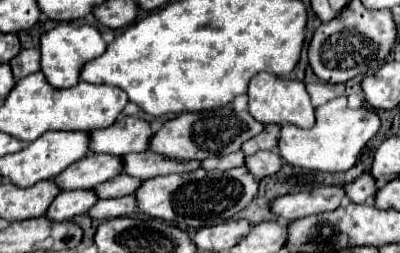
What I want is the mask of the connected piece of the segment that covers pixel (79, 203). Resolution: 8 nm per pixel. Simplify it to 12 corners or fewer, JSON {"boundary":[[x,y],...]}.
{"boundary":[[84,189],[58,193],[48,207],[52,221],[84,215],[98,197]]}

